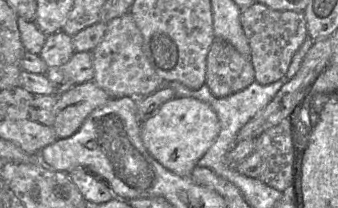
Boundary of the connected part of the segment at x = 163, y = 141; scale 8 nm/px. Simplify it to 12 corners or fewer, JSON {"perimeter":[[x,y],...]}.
{"perimeter":[[176,96],[141,124],[148,153],[190,177],[219,131],[208,103]]}

